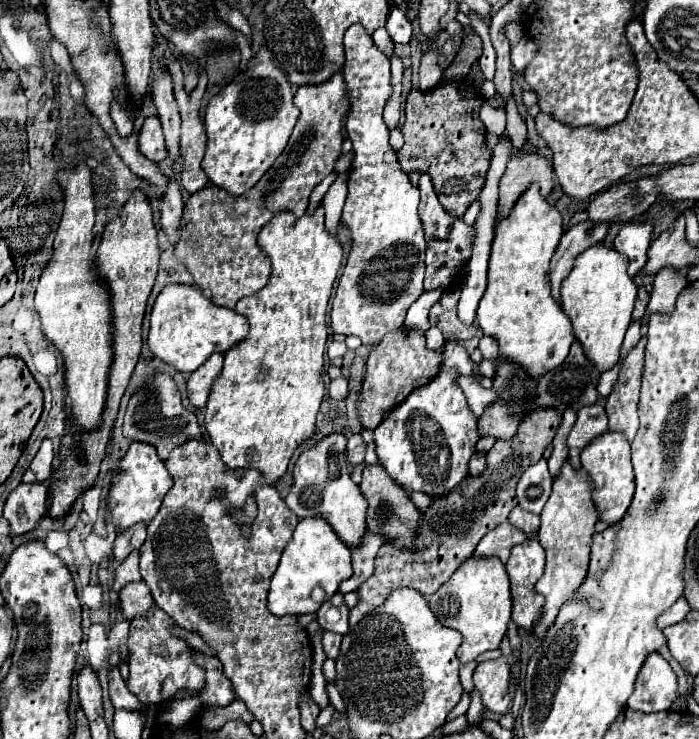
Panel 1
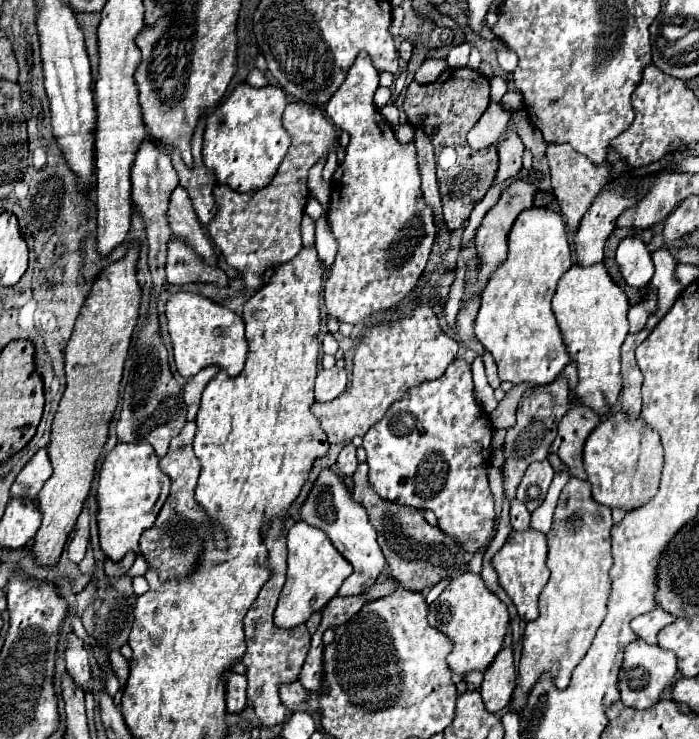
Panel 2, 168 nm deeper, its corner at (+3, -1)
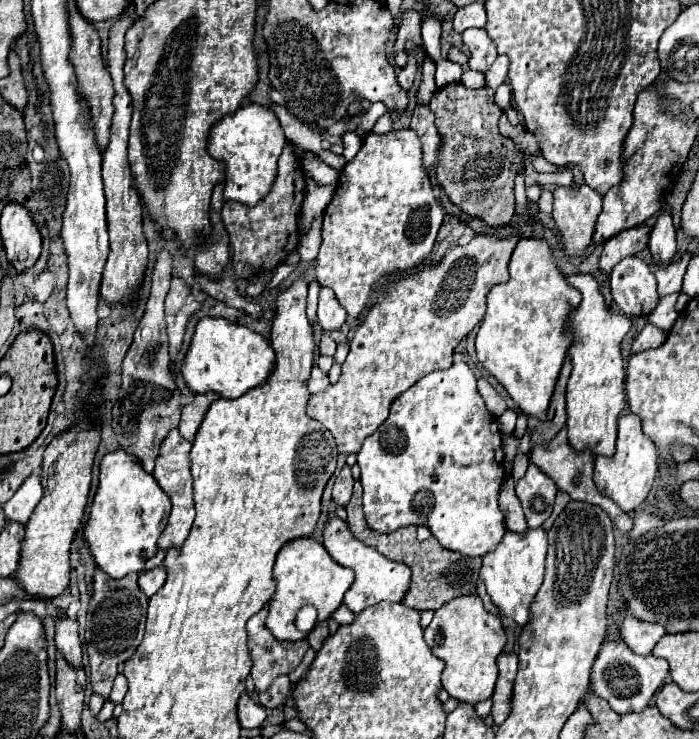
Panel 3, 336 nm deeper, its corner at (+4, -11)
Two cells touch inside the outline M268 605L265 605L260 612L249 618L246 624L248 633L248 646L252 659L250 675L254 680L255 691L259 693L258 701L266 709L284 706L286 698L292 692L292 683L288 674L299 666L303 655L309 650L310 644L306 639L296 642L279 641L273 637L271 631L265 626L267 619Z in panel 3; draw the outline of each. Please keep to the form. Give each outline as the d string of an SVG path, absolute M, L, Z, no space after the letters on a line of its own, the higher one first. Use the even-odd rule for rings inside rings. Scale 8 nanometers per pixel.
M265 605L260 612L251 616L246 624L248 646L252 659L250 675L254 680L254 690L257 693L267 691L267 688L270 687L271 682L273 682L277 676L288 675L291 670L297 668L301 659L303 659L303 655L310 647L310 644L306 639L296 642L276 640L276 638L273 637L273 634L271 634L271 631L265 626L267 614L268 605Z
M288 675L277 676L267 691L263 691L258 695L258 701L260 705L266 709L277 708L284 706L286 698L290 696L292 692L292 683L289 680Z

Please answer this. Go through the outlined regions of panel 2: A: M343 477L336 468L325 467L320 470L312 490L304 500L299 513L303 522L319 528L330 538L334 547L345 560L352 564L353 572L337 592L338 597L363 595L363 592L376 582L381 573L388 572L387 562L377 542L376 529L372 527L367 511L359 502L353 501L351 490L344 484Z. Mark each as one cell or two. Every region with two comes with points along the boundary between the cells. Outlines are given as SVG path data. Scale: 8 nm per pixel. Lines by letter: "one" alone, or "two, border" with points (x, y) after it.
A: one

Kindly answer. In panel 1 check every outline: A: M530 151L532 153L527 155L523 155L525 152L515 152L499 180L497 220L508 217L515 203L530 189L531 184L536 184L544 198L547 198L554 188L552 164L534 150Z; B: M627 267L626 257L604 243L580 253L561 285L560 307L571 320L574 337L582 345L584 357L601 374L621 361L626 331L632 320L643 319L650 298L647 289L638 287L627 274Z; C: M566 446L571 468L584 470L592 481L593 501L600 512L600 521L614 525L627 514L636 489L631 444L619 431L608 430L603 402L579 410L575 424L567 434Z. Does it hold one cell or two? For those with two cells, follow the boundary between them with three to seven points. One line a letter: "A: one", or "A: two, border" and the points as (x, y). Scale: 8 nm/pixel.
A: one
B: two, border (639, 287), (631, 311), (632, 319)
C: two, border (607, 430), (599, 434), (579, 453), (579, 462), (582, 469)

